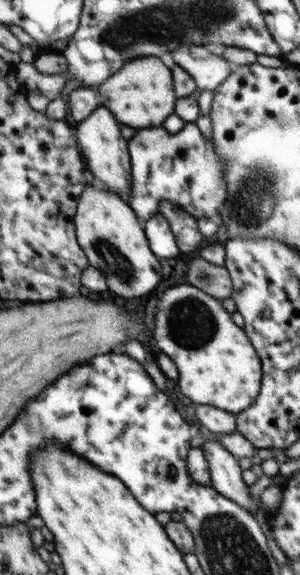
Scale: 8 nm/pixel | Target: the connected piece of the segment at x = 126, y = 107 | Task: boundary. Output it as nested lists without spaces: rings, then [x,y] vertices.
[[[141,57],[141,59],[134,59],[133,61],[127,61],[127,65],[123,65],[115,75],[111,75],[107,81],[103,81],[99,87],[95,88],[98,97],[101,97],[101,101],[99,101],[100,106],[107,105],[107,109],[113,113],[113,116],[119,121],[121,125],[127,125],[136,130],[138,129],[147,129],[147,128],[163,128],[164,122],[167,120],[171,114],[175,112],[175,93],[173,93],[173,79],[171,79],[171,69],[159,59],[159,57]]]

